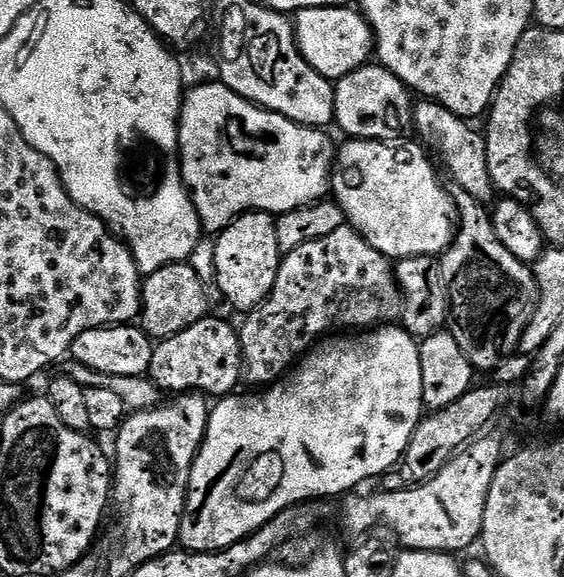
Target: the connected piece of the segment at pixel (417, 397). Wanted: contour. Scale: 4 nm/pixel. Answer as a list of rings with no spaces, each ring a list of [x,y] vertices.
[[[382,325],[376,329],[366,330],[364,333],[341,333],[336,337],[326,337],[316,344],[312,349],[305,352],[303,358],[290,370],[288,373],[281,376],[276,383],[272,384],[268,389],[261,389],[258,395],[239,395],[240,393],[232,393],[225,398],[218,398],[216,402],[212,404],[209,412],[209,424],[205,430],[205,439],[201,443],[199,453],[195,457],[193,462],[193,468],[189,474],[189,490],[185,496],[185,512],[183,513],[183,521],[181,522],[181,537],[179,540],[180,546],[187,551],[224,551],[226,547],[235,545],[240,539],[246,539],[248,535],[252,535],[253,532],[258,531],[263,525],[267,525],[273,520],[280,511],[285,511],[289,507],[294,505],[305,505],[310,501],[309,499],[325,499],[328,495],[338,495],[338,497],[344,496],[346,493],[352,492],[360,483],[365,483],[368,479],[373,479],[384,476],[386,473],[394,470],[400,464],[401,460],[405,457],[405,450],[407,445],[411,441],[411,437],[415,433],[415,429],[421,424],[423,418],[423,408],[425,402],[423,401],[423,369],[419,365],[419,353],[421,352],[418,340],[414,339],[404,326],[401,325]]]

